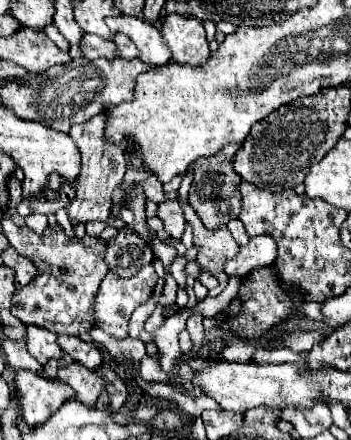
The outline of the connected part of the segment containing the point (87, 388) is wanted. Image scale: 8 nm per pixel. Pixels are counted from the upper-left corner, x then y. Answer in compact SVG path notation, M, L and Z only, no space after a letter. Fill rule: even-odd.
M77 362L59 370L59 380L69 384L77 392L77 400L85 406L95 406L103 390L111 394L113 410L120 410L127 400L126 382L113 370L106 367L89 370Z

